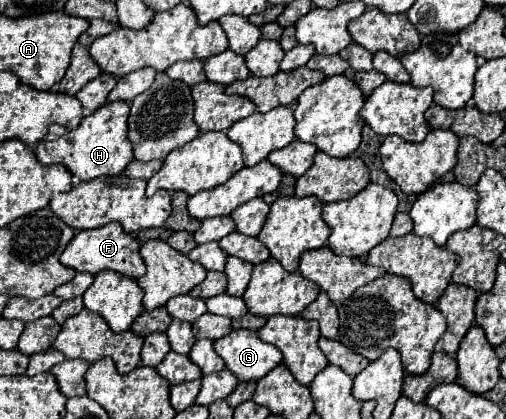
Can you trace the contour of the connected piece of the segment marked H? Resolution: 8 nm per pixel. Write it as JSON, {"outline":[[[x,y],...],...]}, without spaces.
{"outline":[[[117,100],[85,116],[75,130],[51,124],[45,138],[37,144],[37,160],[41,164],[63,164],[73,176],[81,180],[93,180],[97,176],[119,176],[133,160],[133,148],[127,138],[127,116],[129,104]]]}

